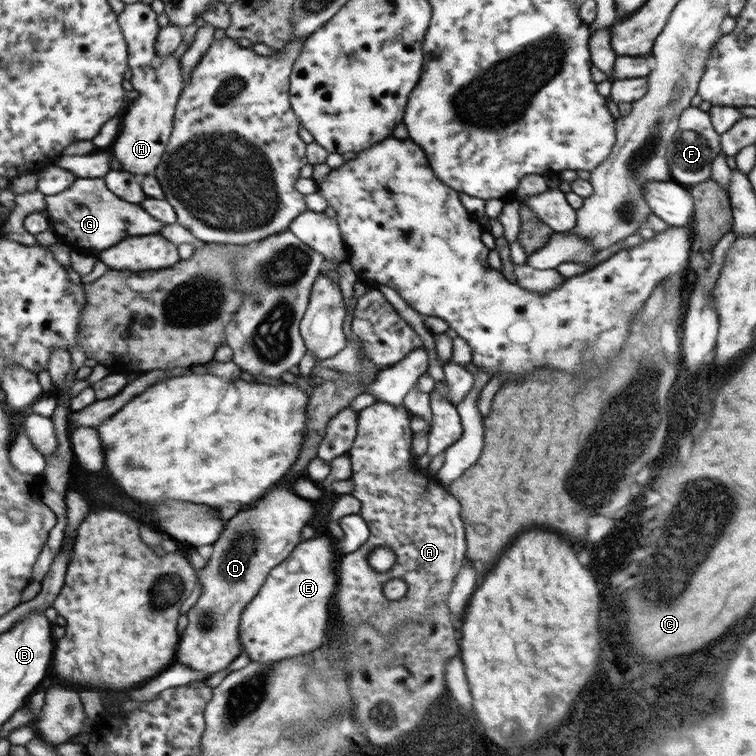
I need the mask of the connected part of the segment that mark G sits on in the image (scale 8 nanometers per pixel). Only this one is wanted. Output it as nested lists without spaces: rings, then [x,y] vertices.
[[[79,178],[69,191],[47,196],[46,200],[53,228],[64,244],[79,253],[99,254],[120,244],[128,236],[159,234],[162,228],[162,222],[154,220],[145,208],[130,204],[131,201],[122,200],[118,194],[114,194],[108,188],[106,178]]]

